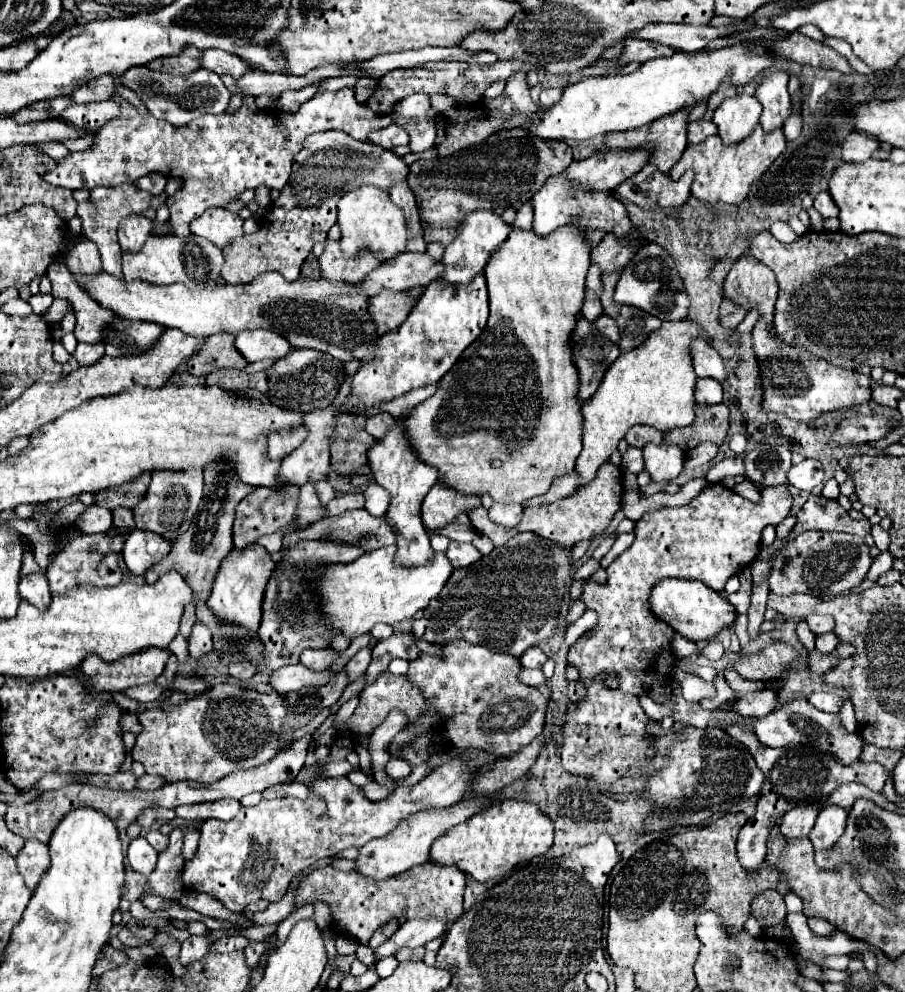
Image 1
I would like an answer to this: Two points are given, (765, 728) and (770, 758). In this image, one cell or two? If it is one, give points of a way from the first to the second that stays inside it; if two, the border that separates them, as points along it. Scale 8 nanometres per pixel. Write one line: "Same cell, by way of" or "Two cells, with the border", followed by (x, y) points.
Two cells, with the border (748, 725), (756, 733), (759, 741), (763, 745), (767, 745), (767, 747), (781, 748), (794, 744), (808, 746)

